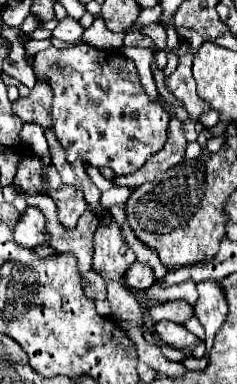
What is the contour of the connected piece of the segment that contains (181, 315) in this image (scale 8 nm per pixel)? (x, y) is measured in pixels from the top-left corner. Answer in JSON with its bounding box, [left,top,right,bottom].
[147,301,192,325]

